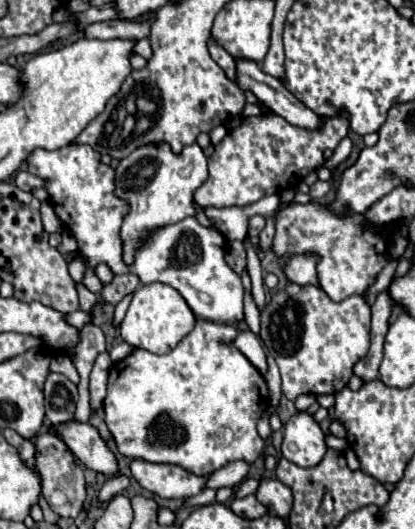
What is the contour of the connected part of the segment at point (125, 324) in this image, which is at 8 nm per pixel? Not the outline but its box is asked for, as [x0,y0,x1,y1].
[119,284,195,354]

